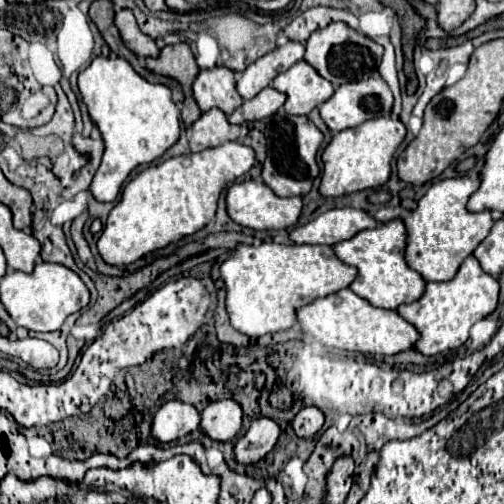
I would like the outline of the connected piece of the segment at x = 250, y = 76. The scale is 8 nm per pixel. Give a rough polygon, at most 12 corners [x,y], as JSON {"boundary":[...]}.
{"boundary":[[287,42],[253,62],[237,80],[255,98],[273,78],[303,60],[305,46]]}

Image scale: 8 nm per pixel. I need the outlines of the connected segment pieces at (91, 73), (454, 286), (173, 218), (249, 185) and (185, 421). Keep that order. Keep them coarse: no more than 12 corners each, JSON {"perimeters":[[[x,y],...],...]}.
{"perimeters":[[[97,56],[79,92],[105,140],[91,180],[115,202],[179,140],[167,86]],[[467,256],[455,278],[427,282],[397,312],[415,350],[459,348],[497,308],[499,282]],[[253,148],[149,166],[97,242],[111,266],[203,230]],[[261,180],[235,182],[227,214],[251,230],[291,228],[301,198]],[[173,400],[157,410],[151,436],[167,444],[197,430],[199,412]]]}

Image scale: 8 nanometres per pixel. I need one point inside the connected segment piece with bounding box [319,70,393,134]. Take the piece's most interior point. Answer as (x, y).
(353, 103)

